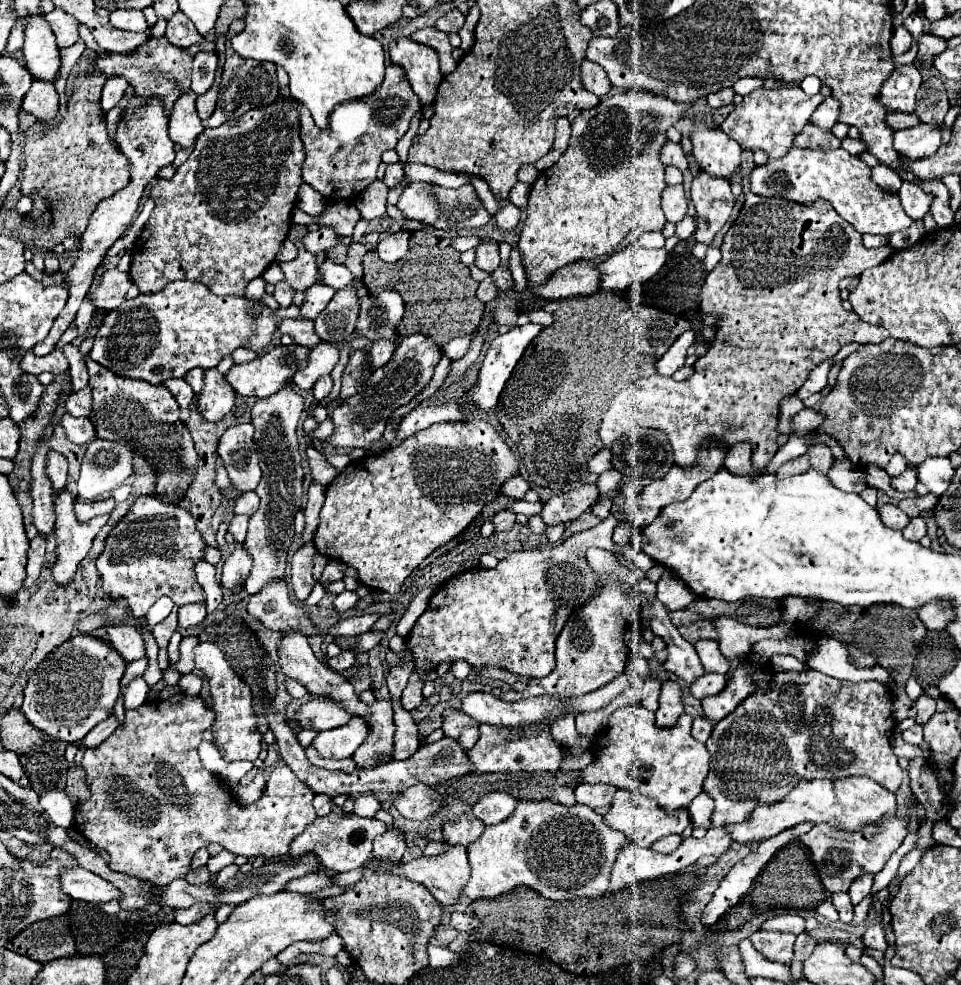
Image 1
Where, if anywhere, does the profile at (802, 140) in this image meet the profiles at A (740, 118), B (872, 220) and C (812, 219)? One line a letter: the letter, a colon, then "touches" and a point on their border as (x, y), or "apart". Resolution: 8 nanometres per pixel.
A: touches (796, 134)
B: touches (816, 149)
C: apart

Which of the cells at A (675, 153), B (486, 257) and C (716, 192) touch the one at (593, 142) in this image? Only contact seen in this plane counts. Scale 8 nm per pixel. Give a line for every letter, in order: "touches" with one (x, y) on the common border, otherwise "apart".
A: touches (659, 154)
B: apart
C: apart

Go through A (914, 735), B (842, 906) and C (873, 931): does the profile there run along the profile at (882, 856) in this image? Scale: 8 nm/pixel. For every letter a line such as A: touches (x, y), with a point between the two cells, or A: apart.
A: apart
B: touches (838, 891)
C: apart

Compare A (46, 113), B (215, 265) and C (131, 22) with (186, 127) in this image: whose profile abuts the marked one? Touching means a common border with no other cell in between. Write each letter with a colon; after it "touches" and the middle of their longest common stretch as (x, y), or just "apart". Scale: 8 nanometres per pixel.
A: apart
B: touches (197, 137)
C: apart

